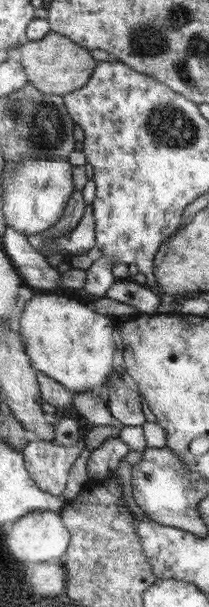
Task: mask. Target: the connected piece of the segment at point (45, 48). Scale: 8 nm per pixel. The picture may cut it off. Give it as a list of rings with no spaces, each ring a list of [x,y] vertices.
[[[48,33],[48,36],[41,41],[24,41],[18,45],[20,52],[20,64],[24,66],[24,72],[30,85],[45,95],[66,95],[81,90],[90,81],[97,61],[90,55],[90,50],[74,43],[69,37]]]

